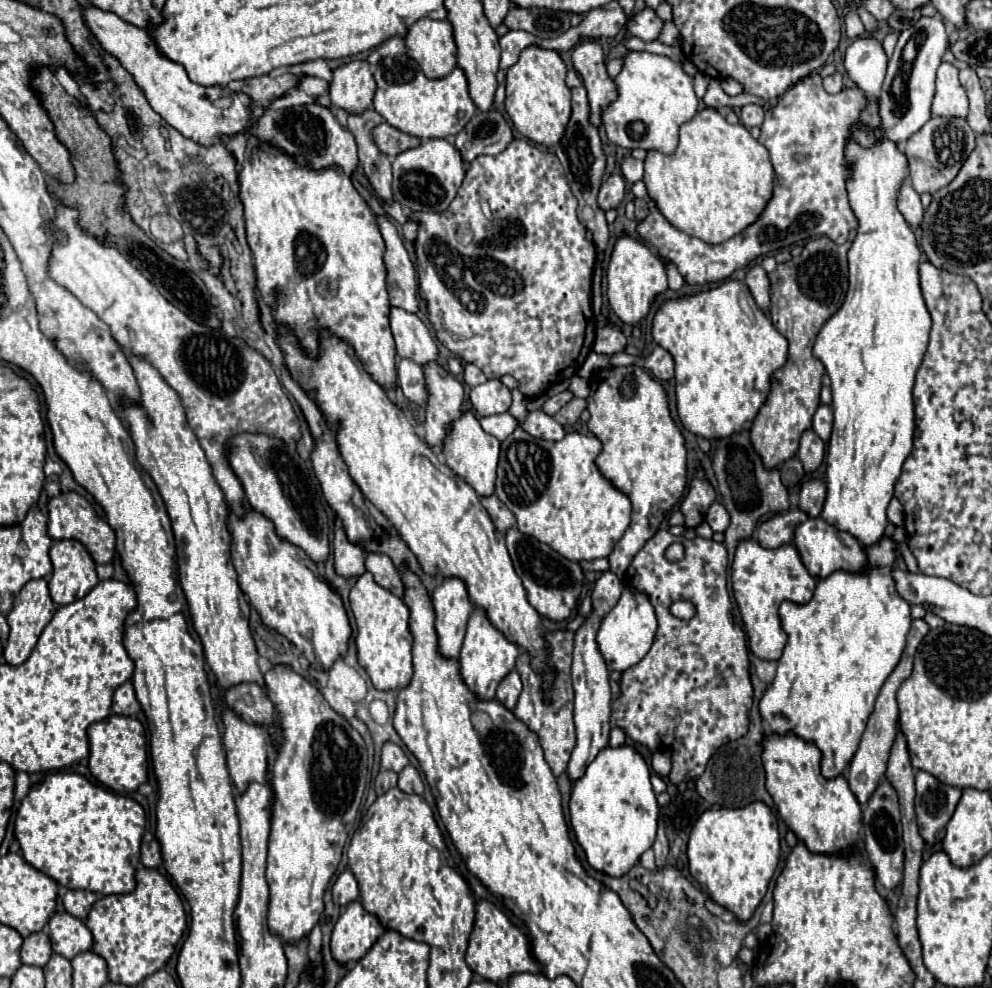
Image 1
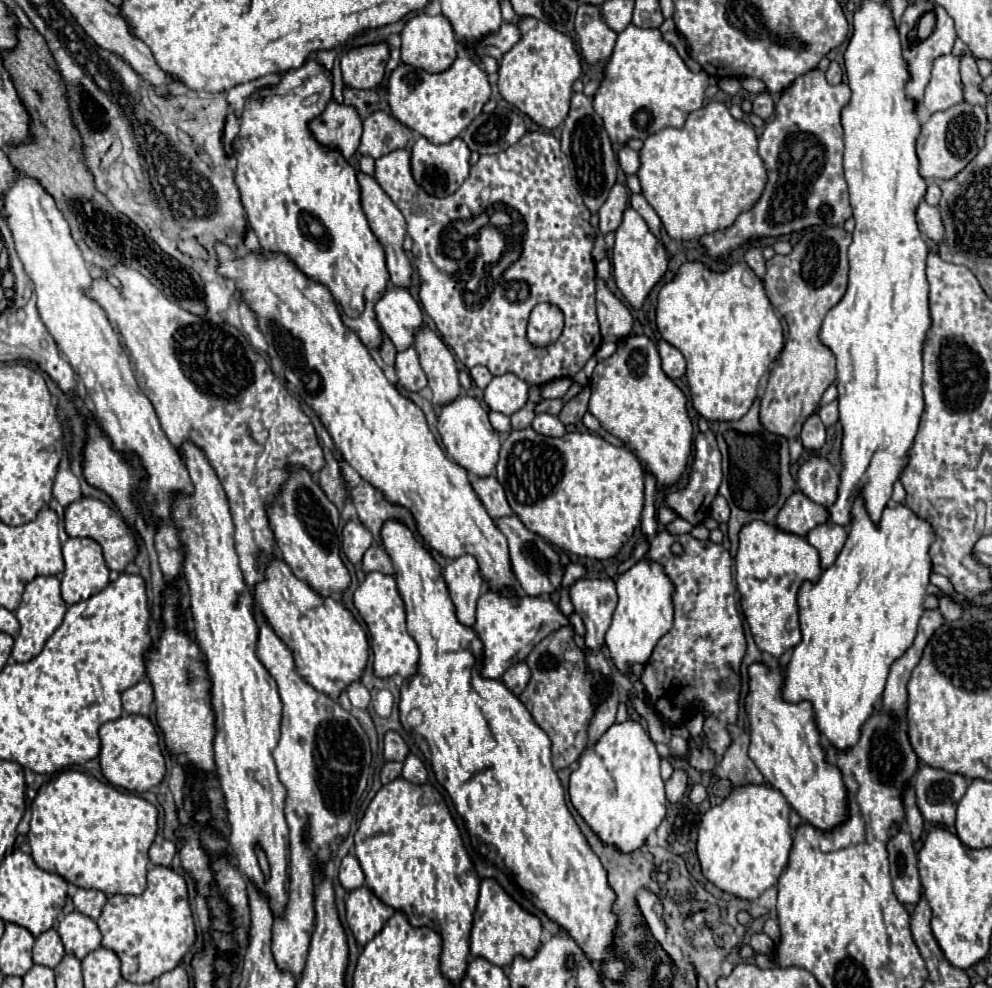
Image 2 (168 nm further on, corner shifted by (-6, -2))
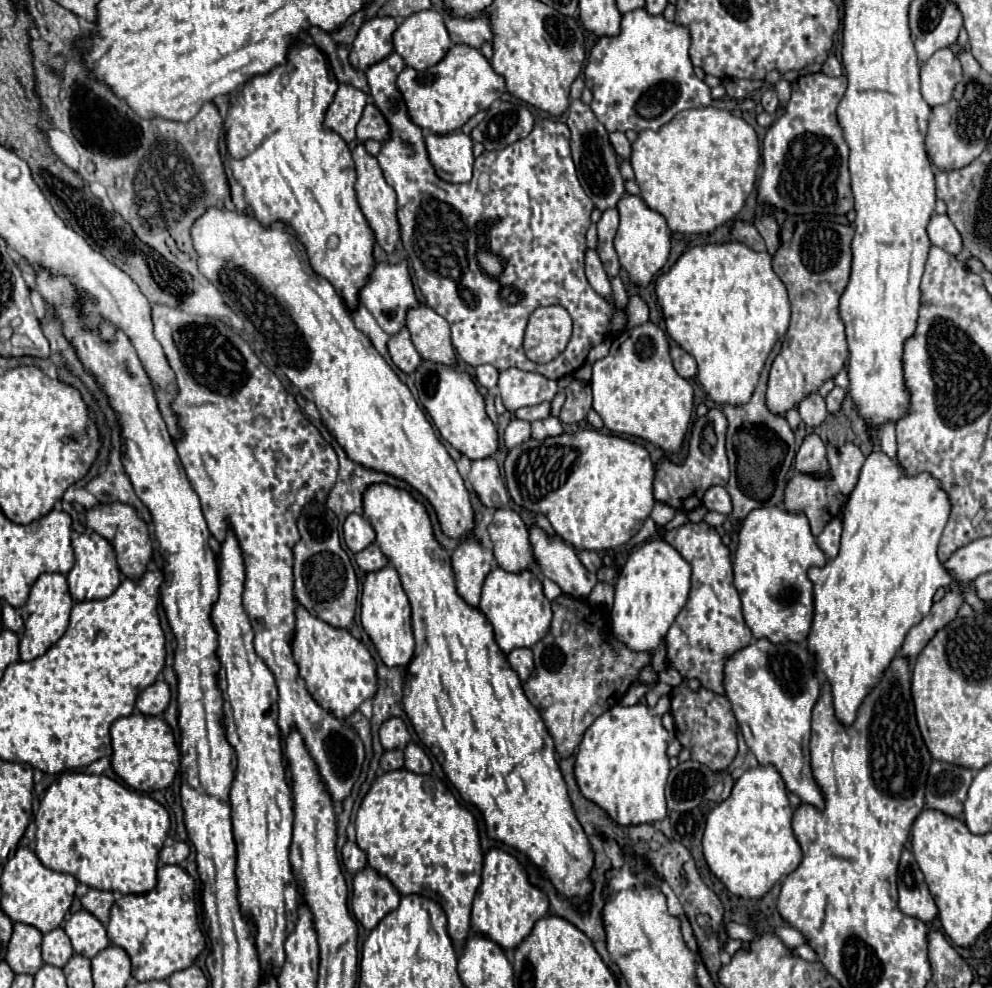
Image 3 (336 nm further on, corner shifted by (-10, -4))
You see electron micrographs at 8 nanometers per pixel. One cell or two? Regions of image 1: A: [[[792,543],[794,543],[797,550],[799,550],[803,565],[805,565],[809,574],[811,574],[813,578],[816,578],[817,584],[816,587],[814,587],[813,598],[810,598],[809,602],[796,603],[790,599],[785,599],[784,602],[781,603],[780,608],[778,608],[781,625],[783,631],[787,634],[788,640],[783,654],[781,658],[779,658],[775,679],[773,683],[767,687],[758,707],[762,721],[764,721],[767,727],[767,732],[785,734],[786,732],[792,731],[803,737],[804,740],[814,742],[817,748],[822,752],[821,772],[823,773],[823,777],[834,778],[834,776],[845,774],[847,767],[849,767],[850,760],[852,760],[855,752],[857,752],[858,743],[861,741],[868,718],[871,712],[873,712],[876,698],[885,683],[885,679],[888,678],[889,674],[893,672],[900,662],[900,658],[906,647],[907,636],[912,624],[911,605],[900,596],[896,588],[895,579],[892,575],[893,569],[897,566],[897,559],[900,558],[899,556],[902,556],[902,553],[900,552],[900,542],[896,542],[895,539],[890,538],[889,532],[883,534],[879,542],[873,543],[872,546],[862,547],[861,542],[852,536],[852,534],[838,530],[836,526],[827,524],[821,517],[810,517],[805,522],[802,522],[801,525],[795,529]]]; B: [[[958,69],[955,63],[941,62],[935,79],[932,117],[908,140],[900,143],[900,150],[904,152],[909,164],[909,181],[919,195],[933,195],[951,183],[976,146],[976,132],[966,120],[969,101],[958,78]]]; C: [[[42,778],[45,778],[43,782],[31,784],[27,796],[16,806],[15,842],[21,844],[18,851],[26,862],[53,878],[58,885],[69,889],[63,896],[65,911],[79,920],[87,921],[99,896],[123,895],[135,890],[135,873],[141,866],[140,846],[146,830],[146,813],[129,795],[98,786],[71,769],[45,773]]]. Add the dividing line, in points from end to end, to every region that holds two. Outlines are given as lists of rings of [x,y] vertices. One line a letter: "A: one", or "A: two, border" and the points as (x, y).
A: two, border (863, 547), (865, 557), (863, 569), (835, 569), (817, 580)
B: two, border (932, 116), (961, 116), (965, 118)
C: two, border (69, 889), (88, 889), (98, 896)

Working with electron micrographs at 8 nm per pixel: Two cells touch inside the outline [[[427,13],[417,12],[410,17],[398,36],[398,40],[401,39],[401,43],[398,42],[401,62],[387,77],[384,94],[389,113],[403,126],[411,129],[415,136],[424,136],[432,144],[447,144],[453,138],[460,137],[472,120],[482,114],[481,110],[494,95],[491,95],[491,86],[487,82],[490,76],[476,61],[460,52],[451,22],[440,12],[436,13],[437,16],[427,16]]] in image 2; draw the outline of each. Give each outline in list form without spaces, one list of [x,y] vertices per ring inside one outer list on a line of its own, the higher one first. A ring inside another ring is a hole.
[[[427,11],[417,12],[405,23],[403,31],[398,36],[398,40],[401,39],[401,43],[398,42],[400,61],[431,74],[439,74],[448,70],[455,62],[460,48],[451,22],[440,12],[436,13],[437,16],[427,16],[427,13]]]
[[[459,52],[458,58],[445,72],[431,74],[421,68],[400,62],[387,79],[384,94],[389,113],[403,126],[411,129],[415,136],[424,136],[432,144],[447,144],[453,138],[460,137],[461,132],[471,124],[476,116],[482,114],[481,110],[494,96],[491,95],[491,86],[487,82],[487,79],[490,80],[490,76],[464,52]]]

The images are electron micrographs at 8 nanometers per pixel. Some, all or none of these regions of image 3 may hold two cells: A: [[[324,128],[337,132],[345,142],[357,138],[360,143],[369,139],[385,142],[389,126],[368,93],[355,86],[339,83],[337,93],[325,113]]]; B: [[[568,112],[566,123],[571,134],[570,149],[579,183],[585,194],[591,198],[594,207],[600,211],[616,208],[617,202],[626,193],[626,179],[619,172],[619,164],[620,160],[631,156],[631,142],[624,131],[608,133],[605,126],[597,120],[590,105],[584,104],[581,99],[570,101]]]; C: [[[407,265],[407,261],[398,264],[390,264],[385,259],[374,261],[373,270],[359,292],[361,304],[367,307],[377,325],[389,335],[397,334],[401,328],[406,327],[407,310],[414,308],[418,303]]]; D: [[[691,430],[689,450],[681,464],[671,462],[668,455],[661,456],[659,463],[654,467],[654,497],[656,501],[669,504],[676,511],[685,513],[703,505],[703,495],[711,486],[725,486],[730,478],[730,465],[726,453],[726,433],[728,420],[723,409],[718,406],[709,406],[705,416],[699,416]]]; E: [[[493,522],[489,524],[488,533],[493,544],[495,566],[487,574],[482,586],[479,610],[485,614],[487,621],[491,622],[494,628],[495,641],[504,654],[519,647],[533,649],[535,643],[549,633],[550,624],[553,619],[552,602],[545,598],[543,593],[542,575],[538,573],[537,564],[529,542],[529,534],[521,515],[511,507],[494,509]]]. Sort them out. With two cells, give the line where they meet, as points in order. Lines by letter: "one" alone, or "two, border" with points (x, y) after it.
A: two, border (368, 99), (355, 126), (356, 137)
B: two, border (609, 133), (608, 141), (619, 160)
C: one
D: one
E: two, border (495, 565), (498, 564), (508, 571), (519, 571), (525, 568), (536, 570)

